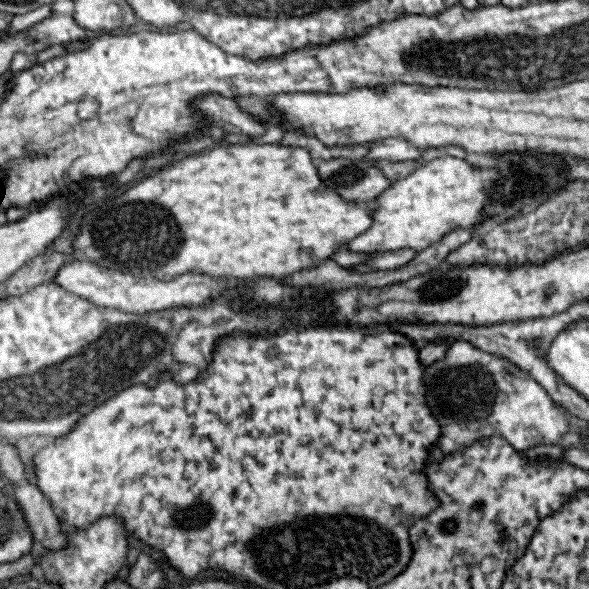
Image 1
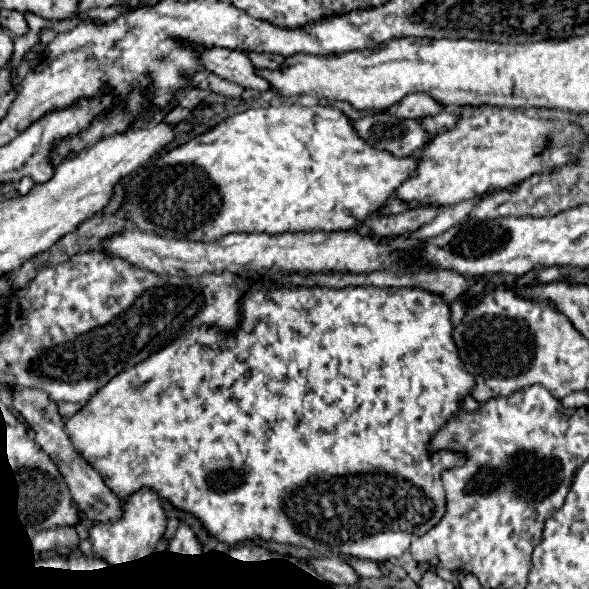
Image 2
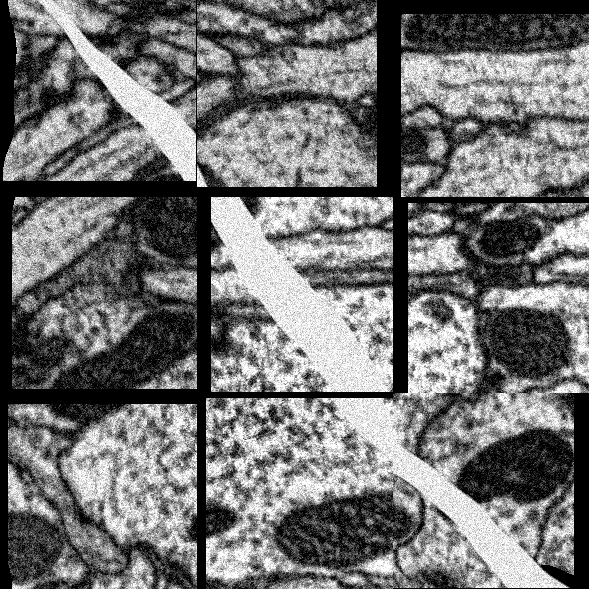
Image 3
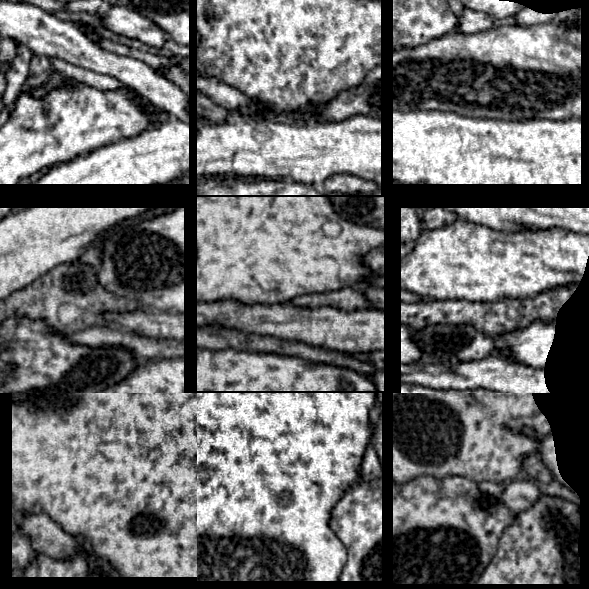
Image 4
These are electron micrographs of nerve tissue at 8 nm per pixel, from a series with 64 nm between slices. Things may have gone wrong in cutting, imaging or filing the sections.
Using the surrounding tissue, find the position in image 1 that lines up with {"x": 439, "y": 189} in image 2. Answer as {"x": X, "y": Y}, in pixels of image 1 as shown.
{"x": 407, "y": 235}

